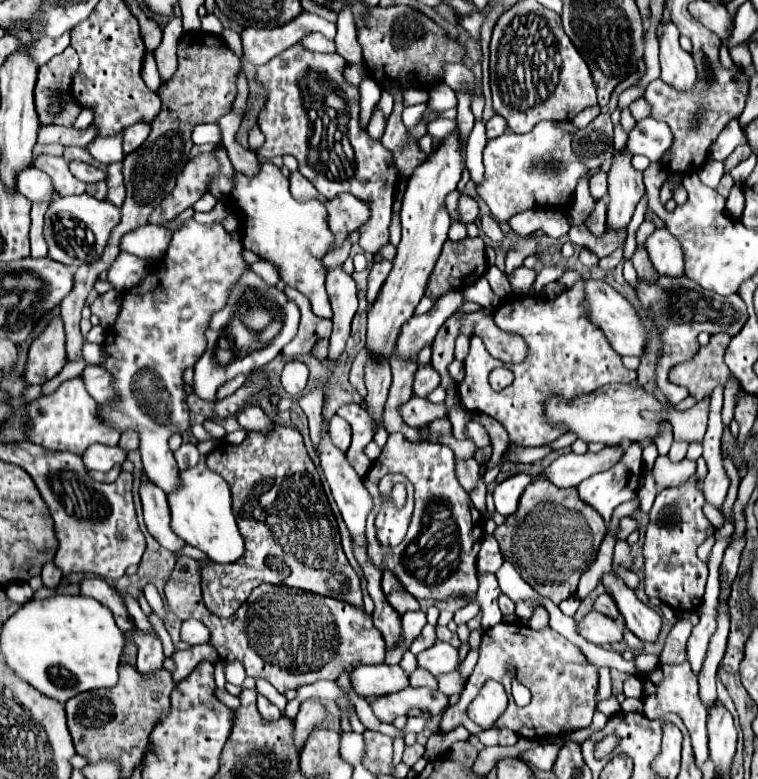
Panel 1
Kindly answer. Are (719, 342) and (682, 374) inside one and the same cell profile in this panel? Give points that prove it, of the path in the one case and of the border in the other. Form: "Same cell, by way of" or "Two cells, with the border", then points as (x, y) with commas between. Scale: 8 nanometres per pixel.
Same cell, by way of (701, 360)

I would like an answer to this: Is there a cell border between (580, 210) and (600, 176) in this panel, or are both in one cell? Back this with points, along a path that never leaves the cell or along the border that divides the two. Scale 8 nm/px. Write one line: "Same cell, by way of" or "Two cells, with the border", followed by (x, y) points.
Two cells, with the border (597, 200), (590, 193), (589, 179), (591, 179), (591, 177), (595, 175), (597, 171), (602, 171), (604, 169)

